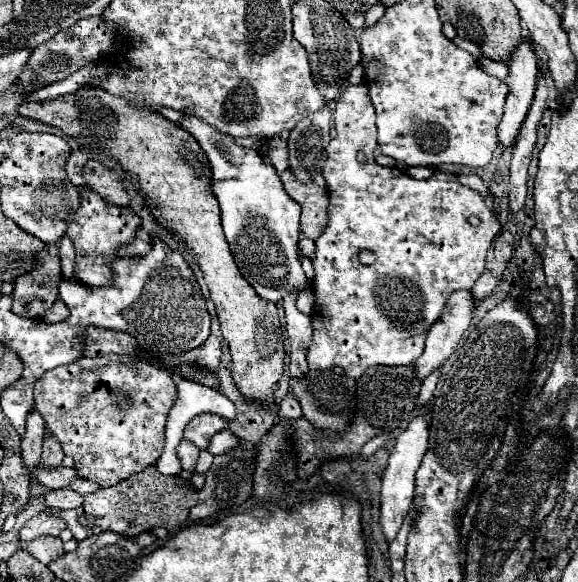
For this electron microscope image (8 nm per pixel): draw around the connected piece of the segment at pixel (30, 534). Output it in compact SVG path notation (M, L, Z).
M37 514L31 520L27 520L21 528L21 540L35 540L37 536L49 534L49 536L59 536L59 532L65 528L67 524L55 516L55 514Z

